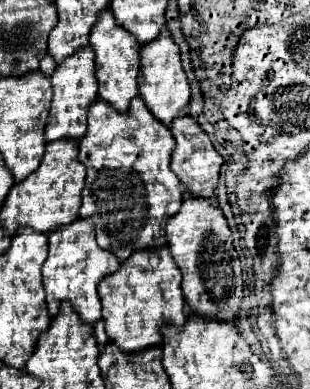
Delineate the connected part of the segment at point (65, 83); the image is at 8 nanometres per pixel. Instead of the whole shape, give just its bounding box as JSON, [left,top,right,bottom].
[44,46,98,142]

